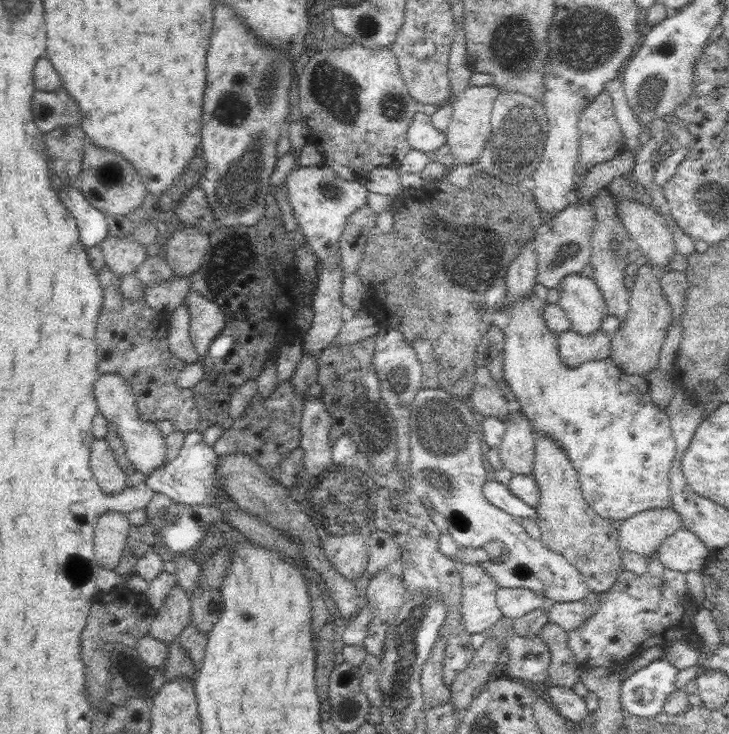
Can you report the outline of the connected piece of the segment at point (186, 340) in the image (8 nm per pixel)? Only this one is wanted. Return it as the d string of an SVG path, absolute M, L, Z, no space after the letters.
M183 302L179 308L175 308L169 314L169 326L167 326L167 344L171 354L175 354L183 364L187 362L197 362L201 360L191 338L189 338L189 310L187 304Z

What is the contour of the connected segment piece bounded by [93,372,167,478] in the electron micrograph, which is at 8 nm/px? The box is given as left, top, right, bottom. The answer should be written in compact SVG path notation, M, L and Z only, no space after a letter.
M105 372L105 374L99 374L93 392L97 398L99 412L107 418L109 424L115 424L115 430L125 448L127 462L133 466L135 472L141 472L145 478L151 476L157 468L161 468L165 464L165 454L167 454L165 438L159 434L159 430L155 428L153 422L147 422L139 416L137 396L133 394L133 388L129 386L129 382L125 382L125 378L117 372Z

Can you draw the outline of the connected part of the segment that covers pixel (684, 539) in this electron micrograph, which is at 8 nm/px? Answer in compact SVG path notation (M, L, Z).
M679 528L657 550L663 568L673 572L703 572L705 558L711 554L705 544L689 530Z

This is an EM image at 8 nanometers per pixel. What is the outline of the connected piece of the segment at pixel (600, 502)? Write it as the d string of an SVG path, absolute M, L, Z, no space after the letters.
M523 298L519 302L513 302L513 304L503 304L503 312L507 314L507 326L501 330L503 336L505 336L505 344L503 344L503 374L505 374L505 382L511 386L511 392L515 394L517 402L521 404L521 412L523 416L531 422L531 428L533 432L537 432L539 436L543 438L549 438L553 440L557 446L561 446L561 450L565 452L571 468L575 470L577 478L579 478L579 486L581 486L581 494L583 494L583 500L585 504L603 520L609 520L613 524L619 524L631 516L635 516L637 512L643 512L643 510L661 510L661 508L669 508L671 506L671 488L669 488L669 474L671 474L671 464L673 464L673 458L675 458L675 440L671 436L671 428L669 428L669 416L655 406L653 398L651 398L651 392L649 392L649 382L645 380L645 376L635 376L635 374L627 374L623 372L615 360L611 358L605 358L605 360L589 360L577 368L569 368L565 366L565 362L561 362L561 356L559 356L559 344L557 344L557 336L553 332L549 332L549 328L545 326L545 320L541 316L541 310L543 308L531 308L531 302L529 298Z

